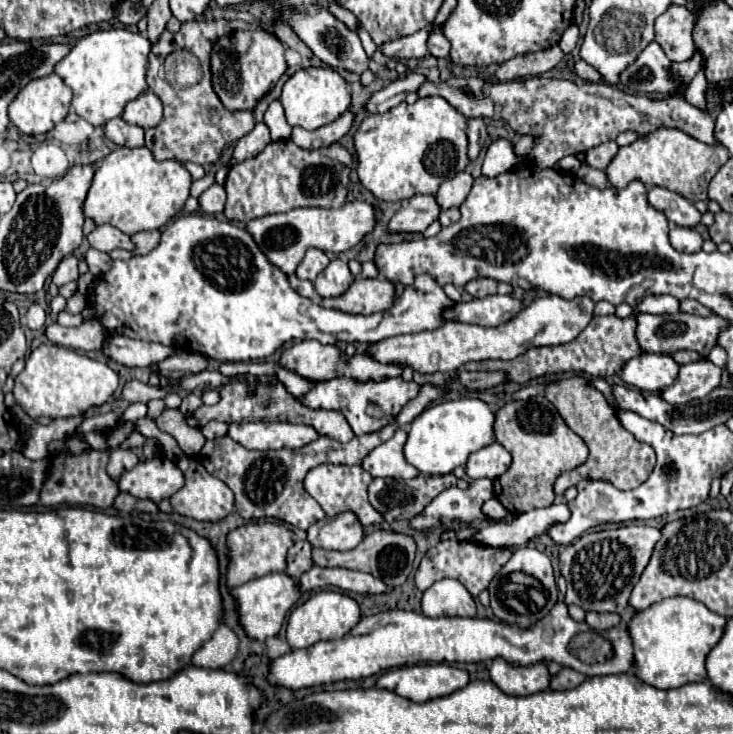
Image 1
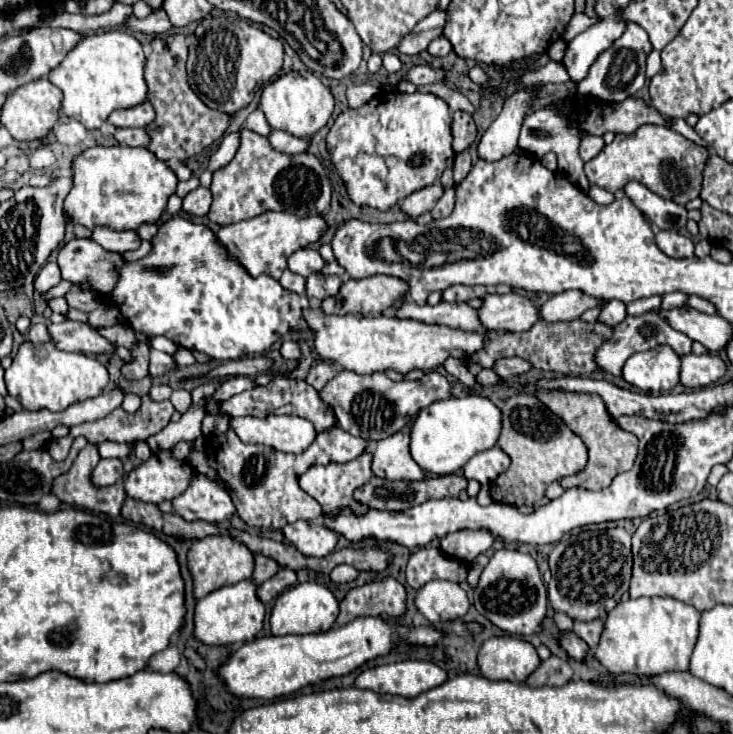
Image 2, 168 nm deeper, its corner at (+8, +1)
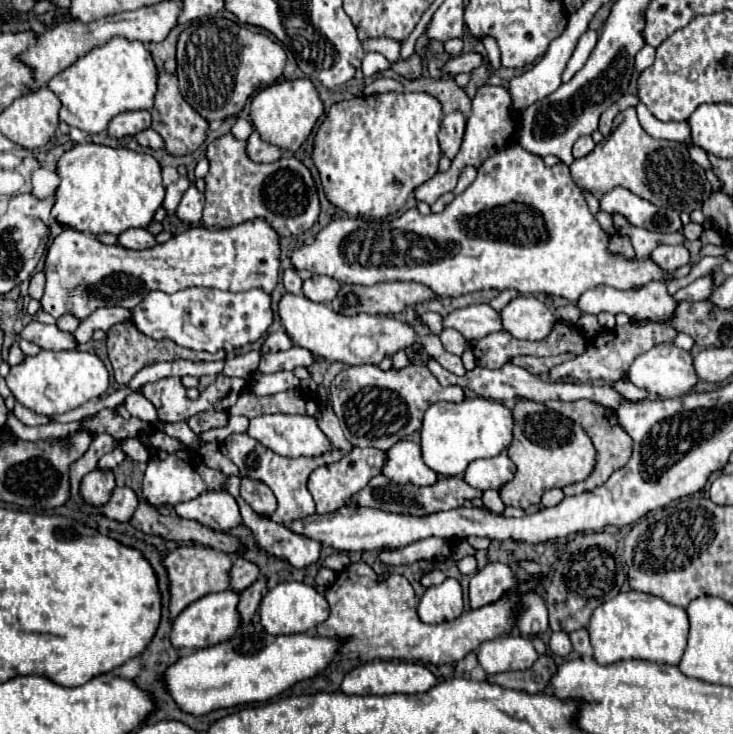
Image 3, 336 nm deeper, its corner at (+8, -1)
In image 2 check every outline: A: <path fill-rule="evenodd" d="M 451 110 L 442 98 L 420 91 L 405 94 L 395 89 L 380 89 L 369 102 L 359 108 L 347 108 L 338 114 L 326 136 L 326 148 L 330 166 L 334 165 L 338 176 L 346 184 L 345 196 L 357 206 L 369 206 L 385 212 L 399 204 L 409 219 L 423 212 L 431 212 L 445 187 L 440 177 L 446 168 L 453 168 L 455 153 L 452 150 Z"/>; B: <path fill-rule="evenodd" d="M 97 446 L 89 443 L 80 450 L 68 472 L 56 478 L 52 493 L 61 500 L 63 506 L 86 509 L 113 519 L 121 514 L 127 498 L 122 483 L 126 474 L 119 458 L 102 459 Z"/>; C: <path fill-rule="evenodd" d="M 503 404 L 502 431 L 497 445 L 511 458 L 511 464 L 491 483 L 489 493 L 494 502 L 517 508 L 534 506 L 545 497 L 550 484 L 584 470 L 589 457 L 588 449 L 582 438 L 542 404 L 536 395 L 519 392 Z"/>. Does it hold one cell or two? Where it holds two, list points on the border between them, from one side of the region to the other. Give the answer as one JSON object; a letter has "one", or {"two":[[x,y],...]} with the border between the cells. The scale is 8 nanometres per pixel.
{"A":{"two":[[439,181],[434,181],[412,191],[398,203]]},"B":{"two":[[101,458],[91,471],[91,481],[97,486],[121,482]]},"C":"one"}

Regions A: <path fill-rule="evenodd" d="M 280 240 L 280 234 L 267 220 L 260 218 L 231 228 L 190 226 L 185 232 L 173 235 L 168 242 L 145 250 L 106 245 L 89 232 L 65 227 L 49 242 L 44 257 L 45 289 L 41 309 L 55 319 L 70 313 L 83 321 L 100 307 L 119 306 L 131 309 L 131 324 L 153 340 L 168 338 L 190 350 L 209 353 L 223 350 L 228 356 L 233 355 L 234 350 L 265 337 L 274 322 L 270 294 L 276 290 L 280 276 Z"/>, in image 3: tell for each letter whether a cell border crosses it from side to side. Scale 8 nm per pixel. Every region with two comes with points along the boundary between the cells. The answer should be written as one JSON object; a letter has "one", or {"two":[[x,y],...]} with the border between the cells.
{"A":{"two":[[269,294],[261,288],[233,291],[186,286],[172,292],[152,289],[131,309]]}}

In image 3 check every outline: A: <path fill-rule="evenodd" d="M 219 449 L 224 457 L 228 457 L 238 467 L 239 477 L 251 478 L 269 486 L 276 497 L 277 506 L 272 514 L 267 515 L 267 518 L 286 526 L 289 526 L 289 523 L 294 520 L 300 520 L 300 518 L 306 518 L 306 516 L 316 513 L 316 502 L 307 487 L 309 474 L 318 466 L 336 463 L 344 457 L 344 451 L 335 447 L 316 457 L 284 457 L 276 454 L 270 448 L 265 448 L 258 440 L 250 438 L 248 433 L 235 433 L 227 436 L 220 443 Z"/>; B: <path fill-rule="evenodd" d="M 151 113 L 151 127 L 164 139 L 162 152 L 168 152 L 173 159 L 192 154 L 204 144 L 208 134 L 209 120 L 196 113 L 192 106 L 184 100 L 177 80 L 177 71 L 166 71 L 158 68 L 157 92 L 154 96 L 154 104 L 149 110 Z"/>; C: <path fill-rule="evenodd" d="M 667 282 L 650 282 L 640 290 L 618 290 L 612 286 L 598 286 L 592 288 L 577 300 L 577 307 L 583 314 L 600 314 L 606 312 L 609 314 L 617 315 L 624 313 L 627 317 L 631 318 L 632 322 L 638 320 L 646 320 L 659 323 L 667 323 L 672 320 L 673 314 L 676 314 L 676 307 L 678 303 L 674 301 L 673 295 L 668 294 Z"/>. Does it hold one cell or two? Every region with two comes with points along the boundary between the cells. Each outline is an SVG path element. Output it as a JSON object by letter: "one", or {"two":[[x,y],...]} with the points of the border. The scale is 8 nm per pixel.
{"A":"one","B":"one","C":"one"}

